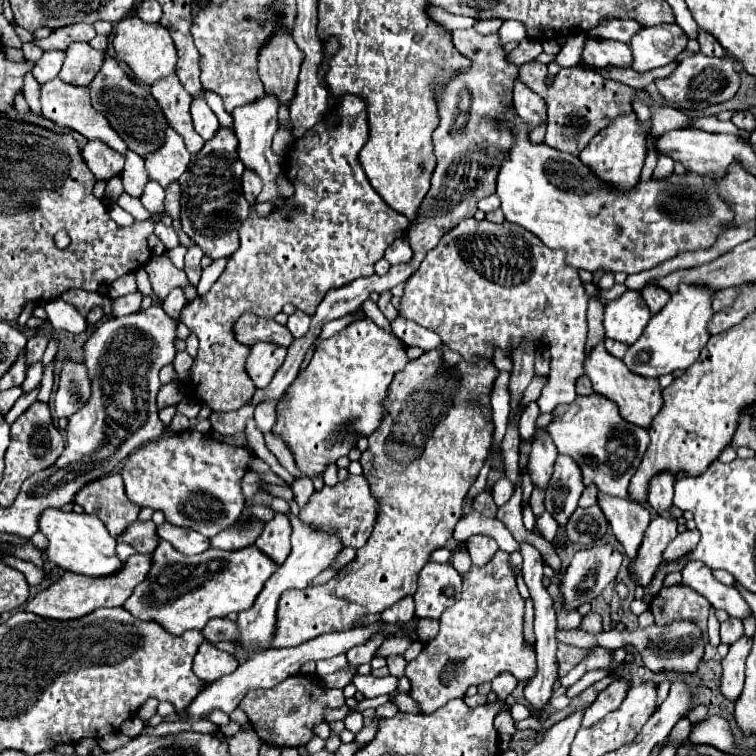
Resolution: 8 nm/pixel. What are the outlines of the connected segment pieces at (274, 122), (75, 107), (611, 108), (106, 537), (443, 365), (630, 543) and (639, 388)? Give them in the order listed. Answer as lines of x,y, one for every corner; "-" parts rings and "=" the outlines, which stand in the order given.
264,91
256,101
248,103
248,105
242,105
242,107
236,107
234,113
232,113
232,119
234,119
236,137
240,141
240,145
238,145
240,161
244,163
244,167
254,169
264,183
262,193
258,195
256,204
264,201
274,201
276,207
278,207
284,201
284,197
278,195
274,179
284,171
284,167
282,167
282,157
272,153
272,149
270,149
272,137
278,131
278,99
276,99
276,95
=
58,77
40,85
40,103
42,103
42,113
46,117
50,117
52,121
56,121
58,125
66,125
66,127
72,127
76,131
80,131
84,137
88,139
102,139
104,143
108,143
112,149
116,149
118,153
126,153
126,145
124,141
120,141
120,137
116,137
114,129
110,127
110,123
98,115
90,103
90,95
88,95
88,89
86,87
74,87
74,85
68,85
68,83
62,83
=
582,63
560,69
552,85
550,87
544,85
542,93
538,95
548,103
548,129
546,129
544,141
554,149
560,149
572,155
578,155
598,131
610,125
610,121
632,113
634,97
640,97
646,107
654,103
654,99
646,89
632,89
630,85
624,85
620,81
606,79
598,71
588,69
=
46,509
40,515
40,533
46,535
48,547
46,557
54,565
66,571
74,571
80,575
100,577
110,575
120,569
122,561
116,557
116,541
104,527
104,523
96,515
88,513
74,513
74,511
62,511
62,509
=
446,345
426,351
416,361
410,361
404,371
396,373
388,387
388,397
384,399
386,415
380,427
368,437
370,445
360,457
364,475
372,485
370,489
380,497
380,513
374,531
368,543
356,553
356,559
342,567
334,579
324,585
290,589
280,597
278,633
272,647
296,647
324,633
354,629
358,627
356,621
362,621
366,615
382,613
400,599
416,593
418,571
430,561
436,549
452,543
454,527
462,515
462,501
486,461
494,431
490,419
490,391
496,375
498,369
494,365
486,361
474,361
470,365
=
598,493
598,505
610,521
616,539
624,545
628,559
632,561
632,557
636,557
636,549
640,549
644,529
648,527
650,511
640,503
618,499
606,493
=
604,339
588,353
586,361
584,361
584,375
590,377
592,381
592,387
596,393
612,399
618,409
620,409
620,415
634,423
634,425
640,425
640,427
650,427
650,421
652,417
660,411
662,407
662,389
658,385
658,379
652,379
652,377
640,377
636,373
632,373
622,359
618,357
612,357
606,349
604,349

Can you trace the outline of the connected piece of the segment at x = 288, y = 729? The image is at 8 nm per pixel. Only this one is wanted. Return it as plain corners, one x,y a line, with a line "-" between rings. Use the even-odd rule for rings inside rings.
292,675
272,689
250,691
238,707
248,715
252,729
264,743
276,747
302,747
314,739
312,729
326,721
324,713
328,709
338,709
342,705
344,695
340,689
324,689
320,685
320,677
316,675
314,681
308,675

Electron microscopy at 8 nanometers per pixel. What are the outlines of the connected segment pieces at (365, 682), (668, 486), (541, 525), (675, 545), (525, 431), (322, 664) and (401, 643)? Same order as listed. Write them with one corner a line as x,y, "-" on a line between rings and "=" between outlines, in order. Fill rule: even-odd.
356,674
352,684
360,691
365,698
375,698
380,695
390,694
397,690
398,678
388,675
377,678
373,675
=
660,471
650,479
648,485
648,497
646,501
650,503
650,507
654,507
660,515
664,517
672,517
672,513
668,511
672,507
672,493
674,493
674,477
668,471
=
545,511
536,519
536,527
540,534
547,540
552,541
556,535
558,524
553,518
552,514
=
688,529
684,533
678,533
676,539
666,547
664,559
666,561
672,561
672,559
682,557
684,553
690,553
698,545
698,541
700,541
700,531
698,529
692,529
692,531
=
532,403
532,405
528,405
528,407
524,409
524,413
522,413
522,417
520,417
520,425
518,425
522,439
528,439
528,437
534,435
534,431
536,431
534,421
536,421
538,415
540,415
540,409
538,409
536,403
=
346,655
324,659
324,661
318,661
316,667
318,667
318,675
330,675
330,673
336,673
336,671
348,667
348,659
346,659
=
404,635
404,637
388,637
386,641
384,641
384,645
380,647
380,651
378,651
378,655
382,655
382,657
388,657
388,655
402,655
408,647
412,645
412,639
408,637
408,635

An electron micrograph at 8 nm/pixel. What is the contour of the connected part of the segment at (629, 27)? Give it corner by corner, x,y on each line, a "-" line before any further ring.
612,19
608,25
592,29
590,35
592,37
604,37
604,39
614,39
614,41
630,43
632,35
638,33
640,29
642,29
642,25
638,21
632,21
632,19

